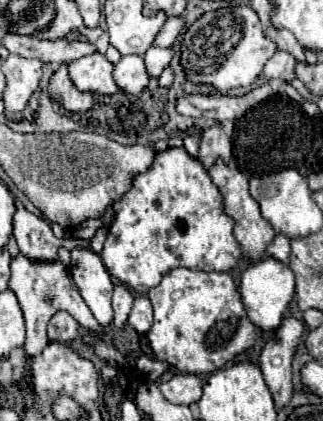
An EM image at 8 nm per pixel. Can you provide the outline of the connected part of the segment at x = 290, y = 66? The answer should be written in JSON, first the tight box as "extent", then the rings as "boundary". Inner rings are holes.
{"extent":[262,51,294,81],"boundary":[[[276,51],[264,65],[262,69],[262,77],[266,79],[284,79],[284,81],[290,81],[294,79],[294,57],[292,55],[286,55],[286,51]]]}

